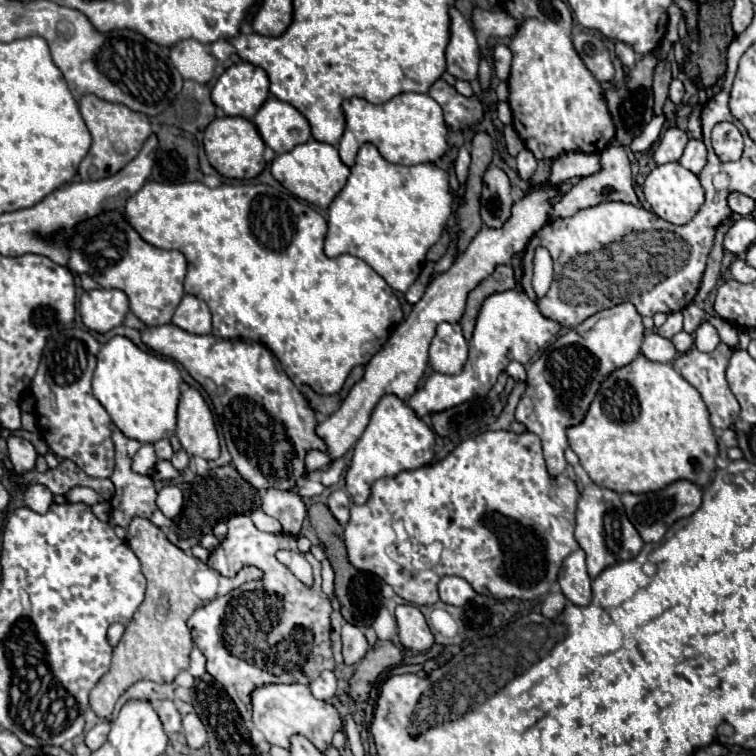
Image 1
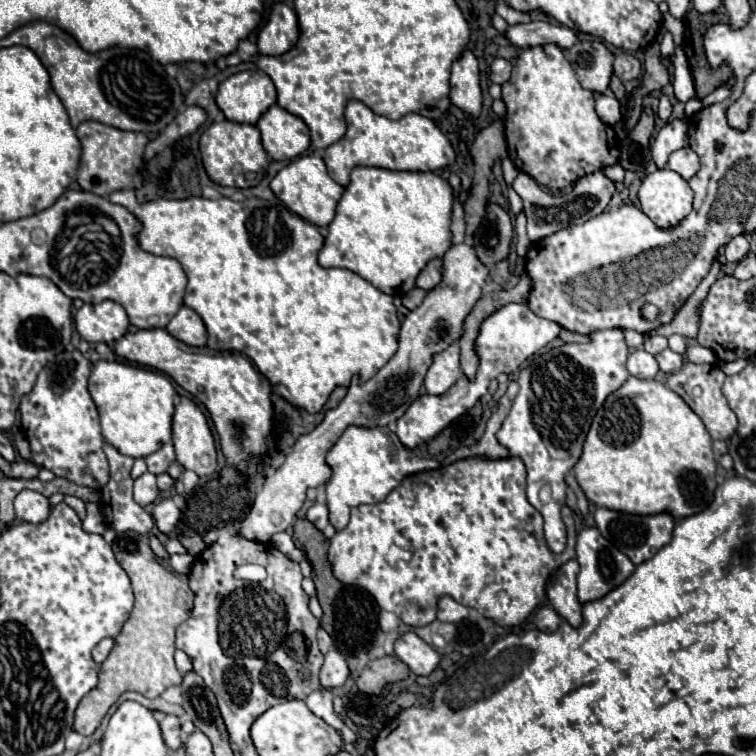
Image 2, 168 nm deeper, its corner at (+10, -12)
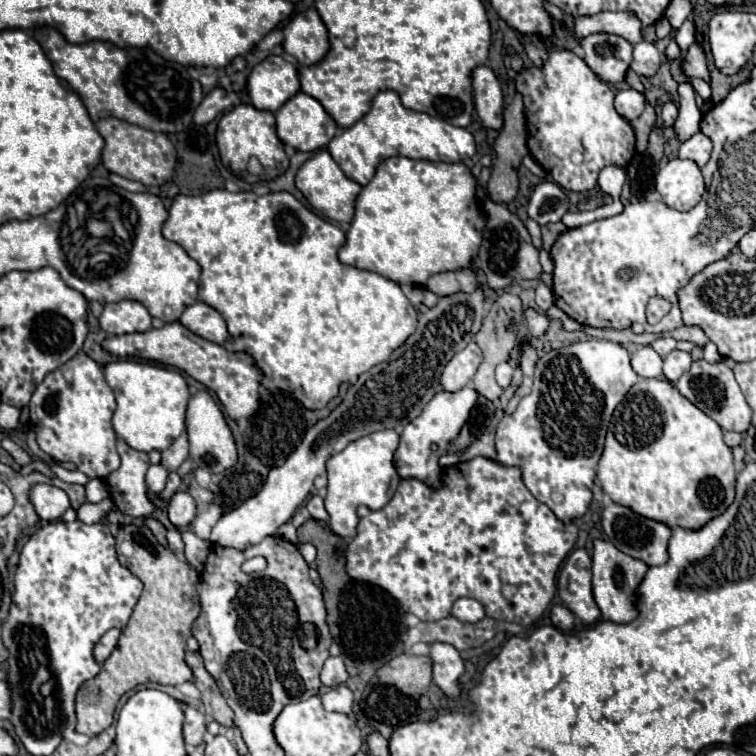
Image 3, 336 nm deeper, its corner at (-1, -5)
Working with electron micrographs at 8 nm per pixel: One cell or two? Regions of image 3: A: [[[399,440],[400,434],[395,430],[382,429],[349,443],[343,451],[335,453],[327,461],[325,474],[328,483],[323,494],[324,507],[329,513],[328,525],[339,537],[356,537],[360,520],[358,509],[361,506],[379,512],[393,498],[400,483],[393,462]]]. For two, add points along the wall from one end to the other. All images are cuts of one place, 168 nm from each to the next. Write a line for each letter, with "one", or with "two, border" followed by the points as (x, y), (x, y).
A: one

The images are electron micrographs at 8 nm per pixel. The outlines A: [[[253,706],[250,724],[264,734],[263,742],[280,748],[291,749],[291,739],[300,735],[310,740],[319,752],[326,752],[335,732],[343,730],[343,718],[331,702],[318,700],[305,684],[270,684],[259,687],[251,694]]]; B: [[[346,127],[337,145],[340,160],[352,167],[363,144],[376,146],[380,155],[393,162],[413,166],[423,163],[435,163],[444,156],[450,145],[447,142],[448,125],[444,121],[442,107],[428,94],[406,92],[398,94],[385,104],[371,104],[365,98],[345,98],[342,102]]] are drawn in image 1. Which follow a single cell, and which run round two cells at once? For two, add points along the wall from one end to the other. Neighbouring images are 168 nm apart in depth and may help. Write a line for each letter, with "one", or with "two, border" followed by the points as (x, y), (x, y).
A: one
B: one

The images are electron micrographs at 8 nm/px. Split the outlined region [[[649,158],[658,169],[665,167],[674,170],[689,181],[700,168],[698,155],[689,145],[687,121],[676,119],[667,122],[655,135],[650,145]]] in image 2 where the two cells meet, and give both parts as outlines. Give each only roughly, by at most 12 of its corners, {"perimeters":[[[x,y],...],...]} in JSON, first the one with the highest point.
{"perimeters":[[[687,121],[667,122],[650,145],[649,158],[667,167],[672,152],[689,145]],[[688,145],[670,154],[667,167],[689,181],[700,161]]]}

